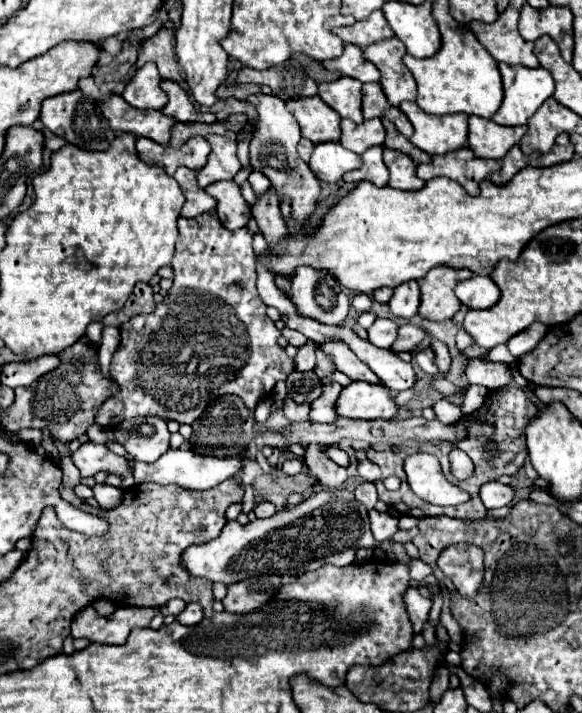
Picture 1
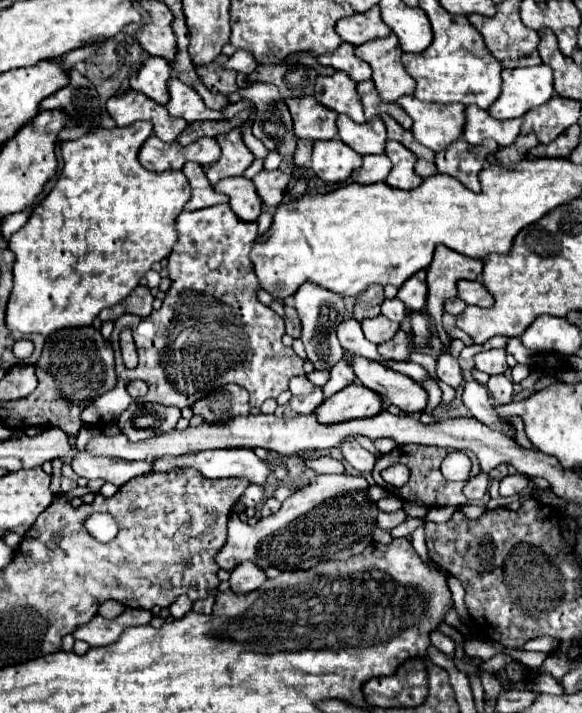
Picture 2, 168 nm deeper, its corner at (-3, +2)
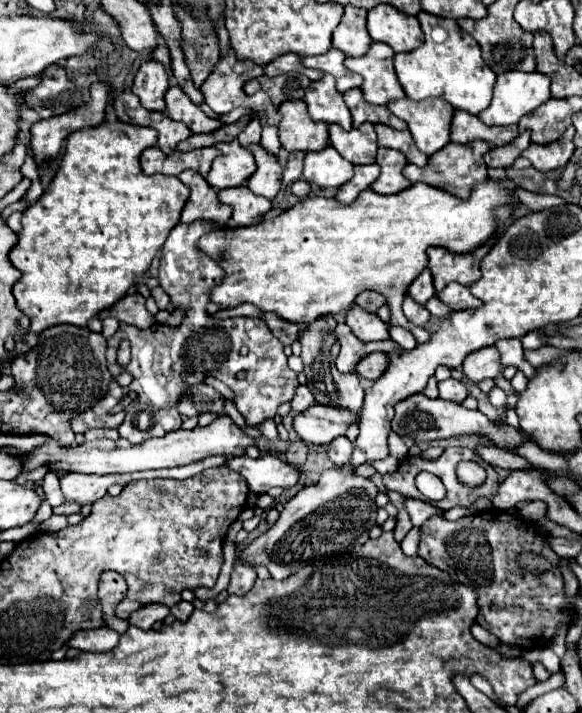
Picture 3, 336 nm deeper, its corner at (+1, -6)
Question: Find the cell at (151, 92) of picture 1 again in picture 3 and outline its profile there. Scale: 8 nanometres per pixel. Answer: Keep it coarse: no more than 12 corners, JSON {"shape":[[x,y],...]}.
{"shape":[[141,64],[131,90],[147,110],[163,112],[169,88],[163,64]]}

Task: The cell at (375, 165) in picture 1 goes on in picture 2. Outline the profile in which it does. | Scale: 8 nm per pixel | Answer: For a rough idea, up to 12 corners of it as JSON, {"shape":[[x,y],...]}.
{"shape":[[385,154],[363,156],[353,172],[361,184],[383,182],[391,172]]}

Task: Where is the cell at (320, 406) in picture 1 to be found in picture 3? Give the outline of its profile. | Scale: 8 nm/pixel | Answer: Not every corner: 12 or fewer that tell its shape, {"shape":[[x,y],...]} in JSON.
{"shape":[[347,324],[333,332],[341,345],[335,365],[343,374],[367,354],[397,348],[393,340],[363,342]]}

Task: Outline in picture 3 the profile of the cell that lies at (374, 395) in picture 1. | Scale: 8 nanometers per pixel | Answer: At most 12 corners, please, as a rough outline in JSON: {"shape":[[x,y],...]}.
{"shape":[[315,404],[295,416],[305,444],[325,446],[357,422],[349,410]]}

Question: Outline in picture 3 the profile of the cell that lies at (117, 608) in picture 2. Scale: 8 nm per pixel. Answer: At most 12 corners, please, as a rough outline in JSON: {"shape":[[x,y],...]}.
{"shape":[[117,572],[100,577],[97,596],[107,626],[119,634],[129,628],[115,616],[125,598],[126,581]]}

